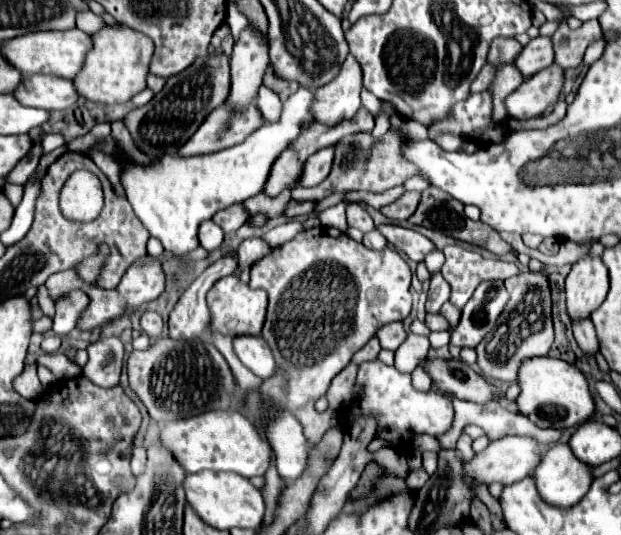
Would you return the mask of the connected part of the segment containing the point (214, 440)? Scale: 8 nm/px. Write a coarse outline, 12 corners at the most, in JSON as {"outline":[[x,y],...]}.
{"outline":[[234,406],[164,424],[186,474],[264,476],[268,442]]}

